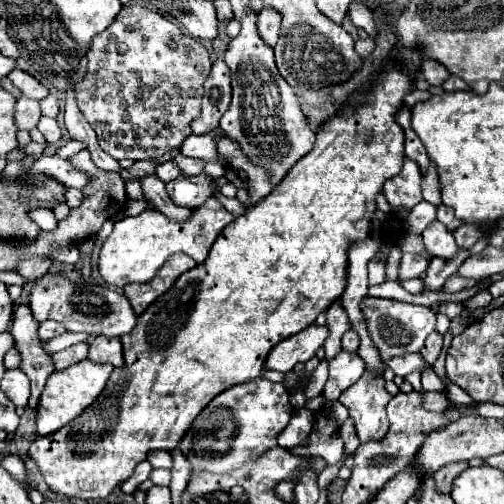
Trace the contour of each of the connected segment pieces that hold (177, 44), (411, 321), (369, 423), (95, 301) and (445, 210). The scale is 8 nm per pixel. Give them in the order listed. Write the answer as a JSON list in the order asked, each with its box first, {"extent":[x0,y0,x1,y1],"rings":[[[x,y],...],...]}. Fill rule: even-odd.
[{"extent":[76,4,212,160],"rings":[[[138,4],[124,6],[116,16],[116,22],[94,38],[86,58],[88,72],[76,84],[78,108],[98,134],[102,150],[108,152],[114,160],[158,158],[180,146],[192,134],[190,124],[200,116],[200,102],[204,94],[202,84],[210,74],[212,62],[208,50],[192,36],[182,34],[176,24],[150,8]]]},{"extent":[360,296,436,362],"rings":[[[364,296],[364,300],[360,302],[360,310],[364,314],[370,338],[380,350],[384,362],[388,358],[394,358],[406,352],[418,352],[424,344],[424,338],[434,330],[434,324],[436,324],[436,314],[428,306],[406,304],[406,302],[398,302],[390,298]]]},{"extent":[338,374,390,444],"rings":[[[364,374],[360,382],[350,386],[338,402],[344,404],[350,412],[350,418],[356,424],[356,434],[360,444],[370,440],[382,440],[388,432],[388,416],[386,404],[390,402],[390,394],[384,388],[384,378],[376,382],[372,374]]]},{"extent":[30,272,136,338],"rings":[[[46,272],[42,278],[38,278],[34,284],[32,284],[32,290],[30,290],[30,308],[32,308],[32,314],[38,322],[44,322],[44,320],[56,320],[60,324],[66,326],[68,332],[88,332],[92,336],[110,336],[110,338],[120,338],[122,334],[128,334],[134,326],[136,326],[136,314],[130,306],[130,302],[124,298],[124,294],[118,294],[106,286],[100,286],[100,284],[92,284],[92,282],[74,282],[58,272]]]},{"extent":[438,204,464,230],"rings":[[[440,204],[440,206],[438,206],[438,220],[440,220],[448,230],[456,230],[458,226],[462,226],[462,224],[464,224],[464,220],[456,218],[454,210],[452,210],[450,206],[444,206],[444,204]]]}]

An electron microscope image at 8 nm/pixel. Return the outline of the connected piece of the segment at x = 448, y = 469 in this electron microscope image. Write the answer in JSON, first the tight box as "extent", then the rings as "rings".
{"extent":[434,462,468,494],"rings":[[[456,462],[456,464],[450,464],[450,466],[444,466],[440,468],[436,474],[434,474],[434,480],[436,480],[436,492],[438,494],[450,494],[452,492],[452,482],[454,478],[464,472],[468,468],[468,462]]]}

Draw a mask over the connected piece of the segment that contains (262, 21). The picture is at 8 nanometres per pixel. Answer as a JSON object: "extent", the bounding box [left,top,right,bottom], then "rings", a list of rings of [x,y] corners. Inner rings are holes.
{"extent":[258,6,282,46],"rings":[[[264,6],[262,12],[258,14],[258,30],[260,36],[264,38],[264,42],[268,42],[270,46],[276,44],[278,34],[280,34],[280,24],[282,24],[282,16],[276,8],[272,6]]]}

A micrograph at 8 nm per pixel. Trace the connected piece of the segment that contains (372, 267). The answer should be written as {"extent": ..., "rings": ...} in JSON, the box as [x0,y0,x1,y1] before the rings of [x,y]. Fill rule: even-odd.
{"extent":[368,258,386,284],"rings":[[[372,258],[370,264],[368,264],[368,270],[370,270],[370,284],[382,284],[386,280],[386,262],[384,260],[376,260]]]}

